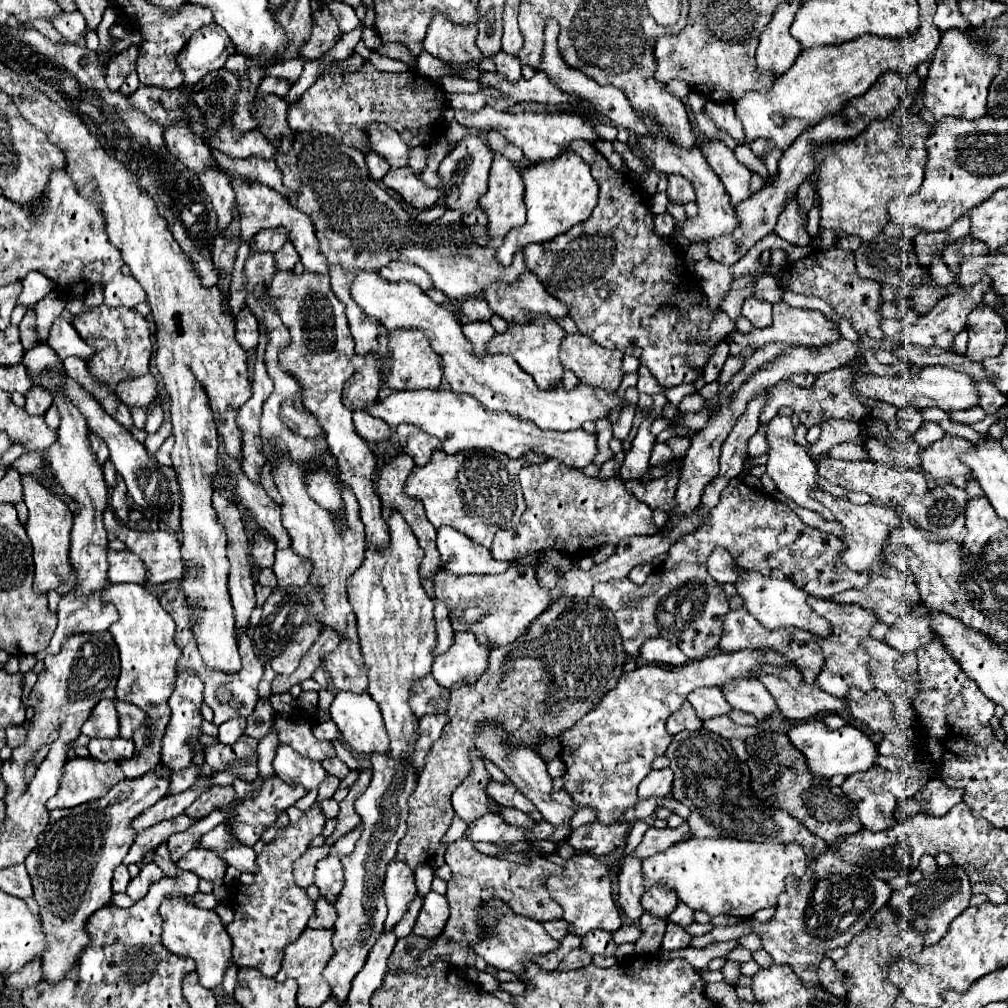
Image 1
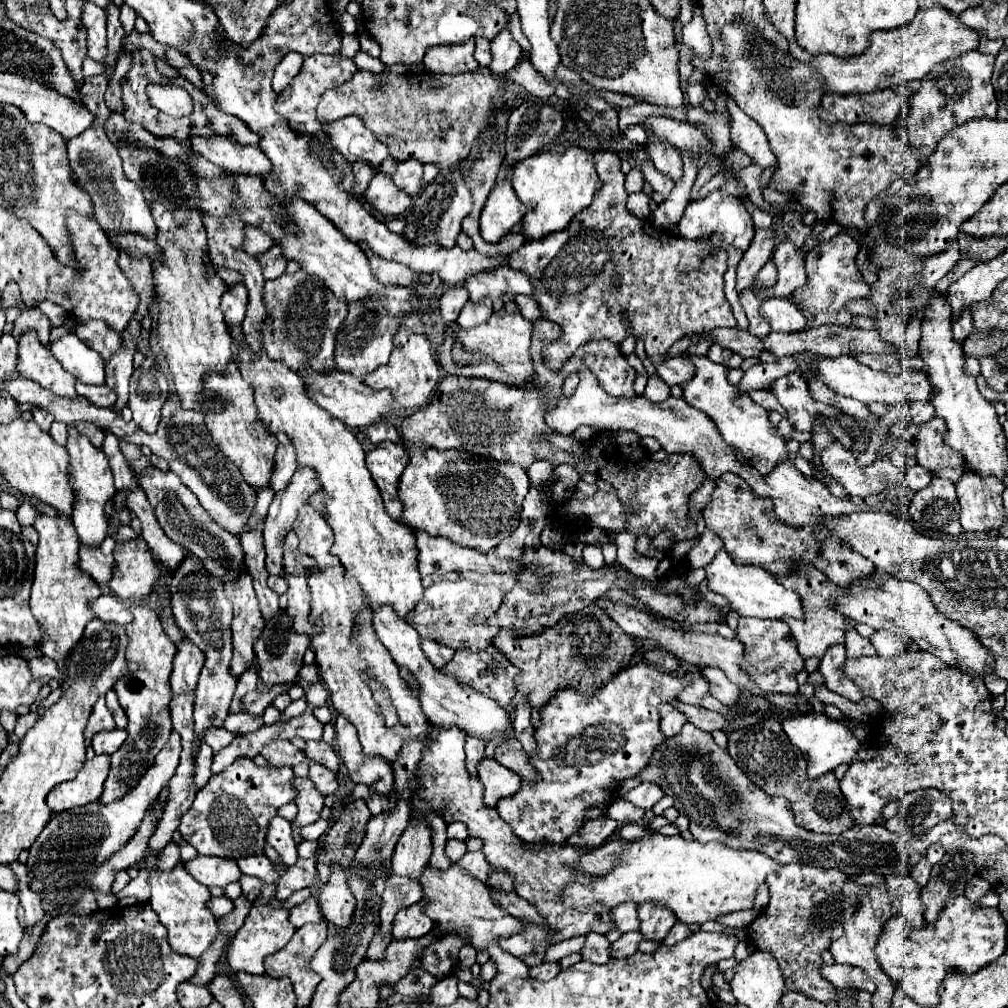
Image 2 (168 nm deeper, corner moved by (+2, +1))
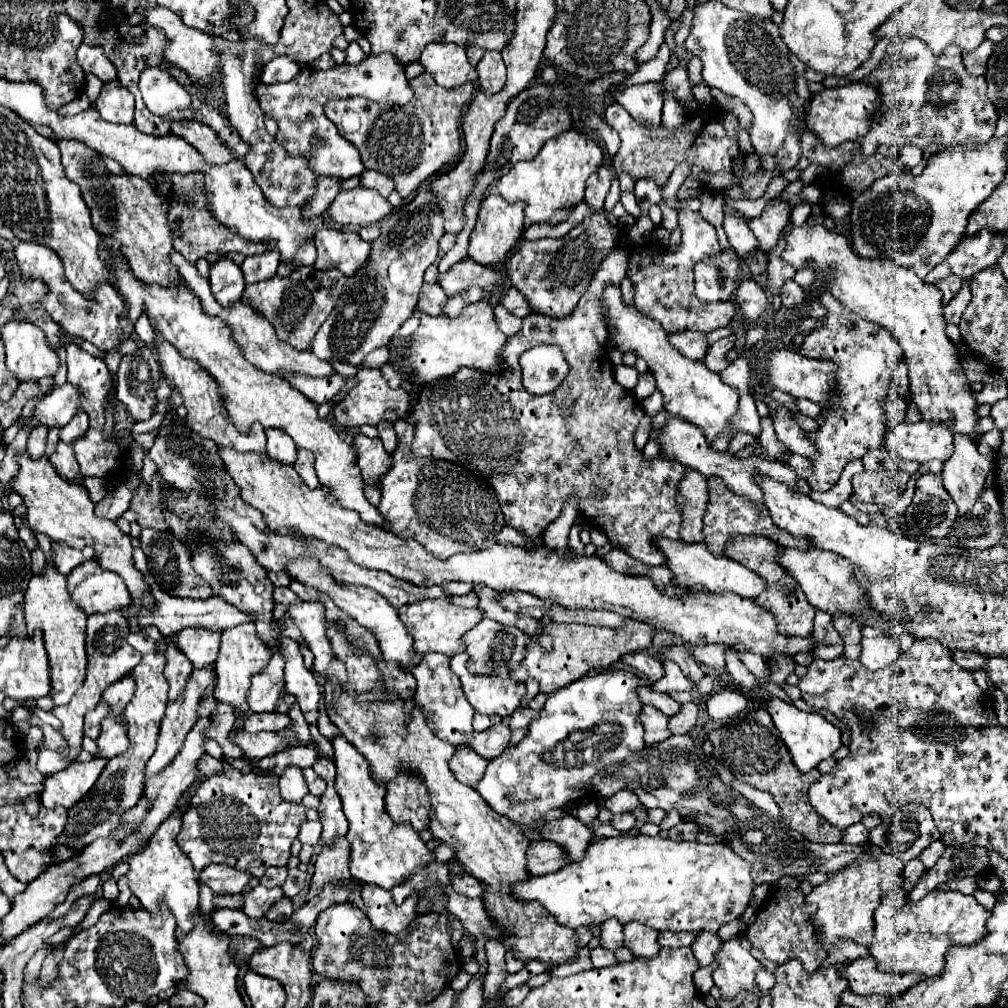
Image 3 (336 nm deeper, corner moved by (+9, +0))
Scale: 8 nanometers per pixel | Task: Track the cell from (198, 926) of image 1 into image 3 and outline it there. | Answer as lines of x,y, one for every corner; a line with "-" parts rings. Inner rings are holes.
181,808
173,810
169,818
157,828
153,840
149,840
149,844
145,844
145,848
141,848
137,856
129,856
127,878
129,888
141,900
143,908
155,912
161,902
167,904
173,916
177,918
177,928
181,932
189,932
193,928
191,912
199,908
199,884
195,882
193,864
189,864
189,858
181,852
181,848
177,848
175,842
175,836
181,828
181,814
183,814

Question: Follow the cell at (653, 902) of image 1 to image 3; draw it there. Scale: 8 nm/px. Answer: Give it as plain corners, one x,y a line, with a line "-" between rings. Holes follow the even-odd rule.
629,922
625,924
625,948
633,952
637,958
653,958
659,952
657,944
659,932
641,924
641,922

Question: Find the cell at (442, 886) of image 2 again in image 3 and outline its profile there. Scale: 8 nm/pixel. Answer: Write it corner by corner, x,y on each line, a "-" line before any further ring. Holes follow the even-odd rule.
343,736
333,740
335,748
335,766
337,766
337,792
343,802
343,812
349,820
347,840
351,844
349,856
349,872
361,884
375,884
379,888
391,890
401,884
403,878
415,872
419,866
425,866
435,860
433,852
425,846
409,824
393,824
391,816
385,812
385,784
373,784
373,776
369,776
369,764
353,744
349,744

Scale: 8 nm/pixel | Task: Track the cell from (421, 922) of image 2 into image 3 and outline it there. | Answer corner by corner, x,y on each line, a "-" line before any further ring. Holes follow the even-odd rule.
363,884
361,896
367,908
367,916
377,930
389,932
395,936
407,936
409,922
417,916
415,912
415,906
419,902
417,892
411,892
411,896
407,896
401,906
395,906
389,890
383,890
377,886

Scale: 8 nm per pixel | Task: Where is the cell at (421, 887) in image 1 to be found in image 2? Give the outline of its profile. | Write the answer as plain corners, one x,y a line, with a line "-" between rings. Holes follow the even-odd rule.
454,822
447,826
448,839
456,839
465,841
468,838
468,831
465,824
462,822

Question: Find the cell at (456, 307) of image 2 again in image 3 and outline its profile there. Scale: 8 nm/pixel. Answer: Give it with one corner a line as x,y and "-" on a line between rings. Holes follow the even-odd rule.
423,284
417,308
427,314
441,314
443,304
447,302
447,294
441,292
439,284

